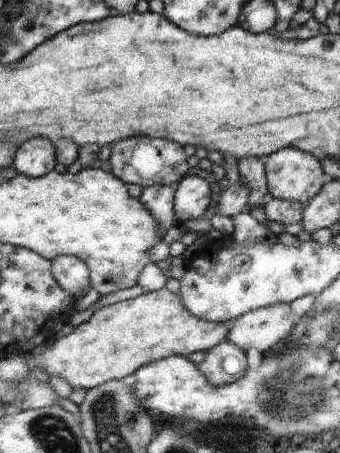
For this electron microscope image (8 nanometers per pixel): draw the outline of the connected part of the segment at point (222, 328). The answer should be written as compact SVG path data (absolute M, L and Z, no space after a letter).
M160 288L96 312L90 322L82 324L60 342L54 342L50 350L40 356L32 356L30 364L24 366L24 370L42 366L50 376L64 380L68 386L90 392L106 386L108 382L130 382L134 370L140 370L148 362L170 356L186 358L186 354L192 352L212 350L228 338L228 322L210 322L198 318L194 316L194 312L190 312L190 308L186 308L186 300L182 300L180 292Z

